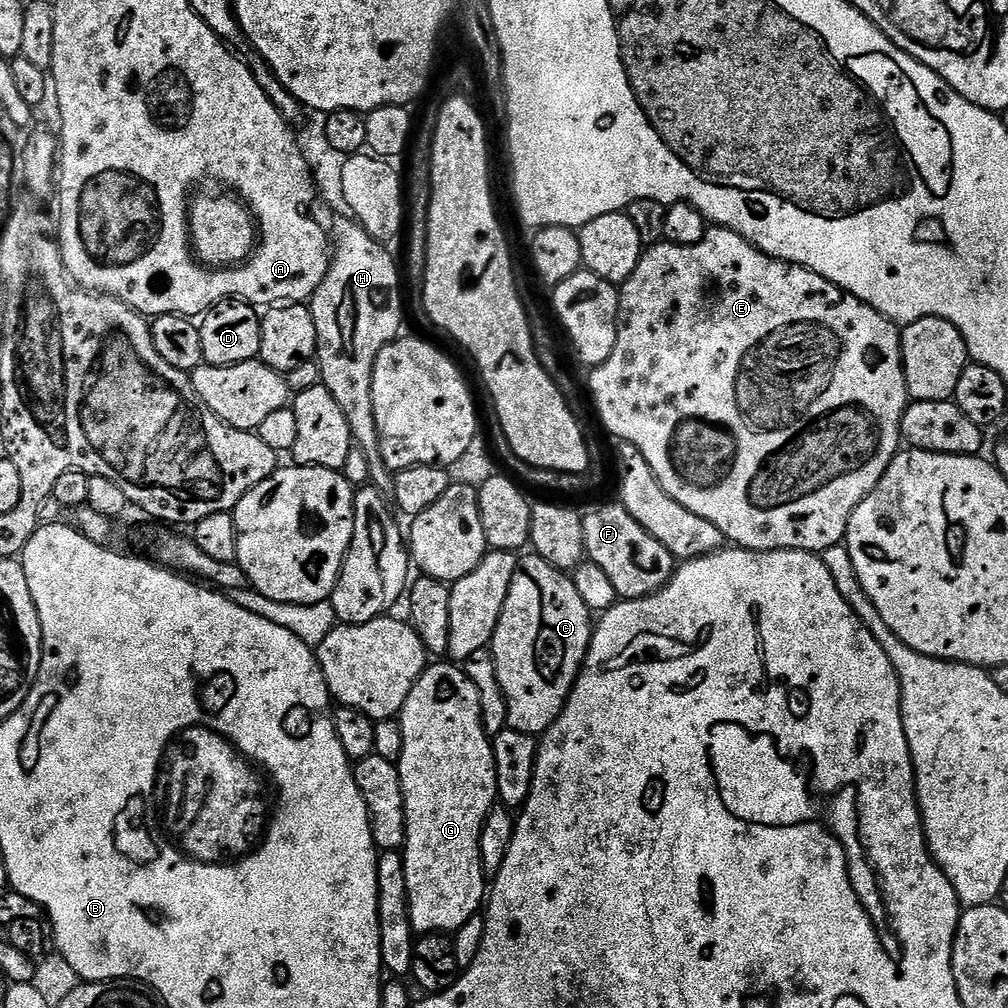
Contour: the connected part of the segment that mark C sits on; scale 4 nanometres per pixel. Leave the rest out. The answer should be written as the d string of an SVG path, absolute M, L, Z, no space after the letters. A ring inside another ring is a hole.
M524 555L516 561L514 582L510 582L510 594L506 594L506 606L502 606L502 618L490 647L498 666L498 682L508 703L508 727L515 732L539 737L562 714L564 704L576 685L576 677L580 674L592 641L594 616L588 611L586 602L582 602L578 590L574 590L571 575L550 566L550 562L541 556Z

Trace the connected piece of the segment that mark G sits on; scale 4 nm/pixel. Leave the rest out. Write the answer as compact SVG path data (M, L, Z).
M452 662L429 663L423 674L418 678L414 690L410 690L398 719L402 726L402 754L398 767L402 778L402 794L404 795L404 809L406 810L406 838L404 839L402 855L406 866L406 890L408 891L412 931L416 934L427 934L429 932L455 934L462 926L466 926L466 922L470 922L472 916L481 911L486 900L486 880L484 884L486 873L480 857L480 839L482 838L482 826L486 822L486 818L492 813L492 809L498 800L496 795L496 756L492 753L492 740L482 726L482 710L478 702L478 690L474 690L474 682L470 682L470 678L465 674L463 667Z

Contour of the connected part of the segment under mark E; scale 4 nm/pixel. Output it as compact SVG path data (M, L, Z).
M713 227L704 240L694 246L678 246L667 242L651 245L641 255L640 265L634 270L634 274L630 274L630 278L619 289L619 293L620 323L616 330L614 350L610 354L610 358L606 358L604 364L595 365L589 371L592 373L588 376L588 388L592 391L592 400L596 403L596 412L600 415L605 430L610 435L617 436L617 441L632 444L638 450L642 450L642 458L646 458L650 470L654 470L662 490L666 490L666 494L670 494L670 498L674 498L674 502L686 506L686 510L690 510L690 514L698 514L698 518L706 518L706 522L718 526L718 530L722 530L724 539L729 545L737 548L748 548L752 552L798 550L799 552L823 554L830 546L841 543L848 535L848 523L854 514L854 510L870 495L874 486L878 486L882 474L886 474L890 462L902 448L900 423L902 422L902 414L910 403L910 397L904 377L902 354L900 353L901 329L896 323L893 320L887 320L882 314L878 314L878 310L874 310L866 302L854 298L848 292L843 292L834 282L822 278L822 274L814 274L809 268L803 268L797 264L788 264L784 260L768 256L750 242L746 242L746 238L742 238L736 232L731 232L728 228Z

